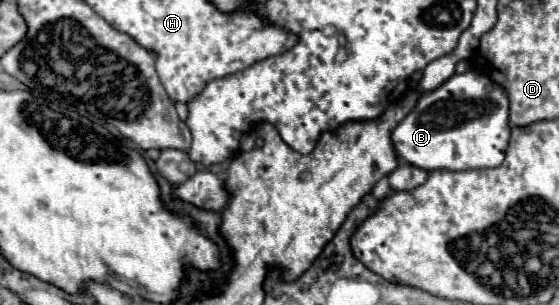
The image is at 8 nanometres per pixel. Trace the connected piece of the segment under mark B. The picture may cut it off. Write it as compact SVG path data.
M467 71L463 75L455 73L437 89L423 93L415 109L393 131L399 159L425 171L499 167L509 137L509 97L501 85L477 71Z

